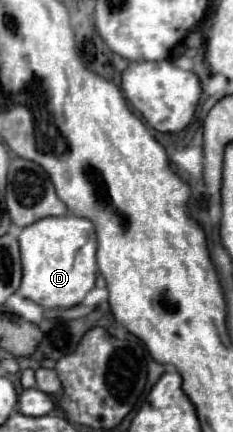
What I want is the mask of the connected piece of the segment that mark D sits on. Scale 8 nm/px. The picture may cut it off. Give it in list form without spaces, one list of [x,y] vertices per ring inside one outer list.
[[[45,217],[19,233],[23,281],[19,295],[41,307],[73,307],[95,287],[97,237],[93,223],[83,217]]]

